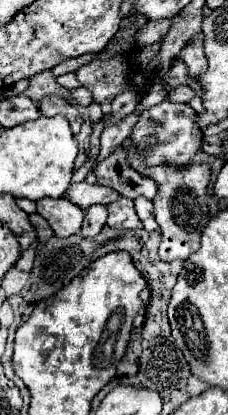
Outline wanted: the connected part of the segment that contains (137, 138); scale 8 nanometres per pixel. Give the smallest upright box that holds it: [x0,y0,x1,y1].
[131,100,203,166]

